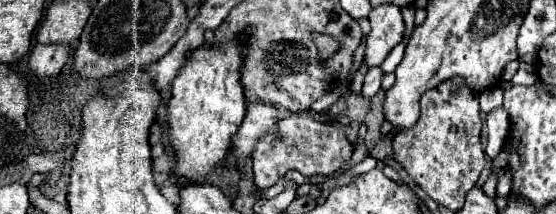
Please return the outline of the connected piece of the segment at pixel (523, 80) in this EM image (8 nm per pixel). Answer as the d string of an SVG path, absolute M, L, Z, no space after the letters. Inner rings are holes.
M520 60L520 70L516 72L516 76L512 78L514 85L532 85L538 80L538 74L536 74L536 68L534 64L528 64L524 60Z

